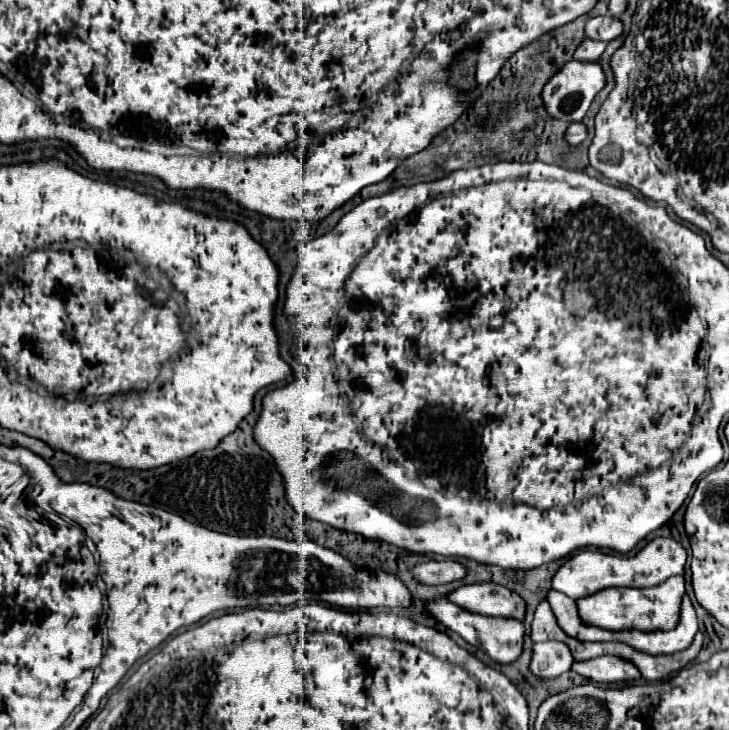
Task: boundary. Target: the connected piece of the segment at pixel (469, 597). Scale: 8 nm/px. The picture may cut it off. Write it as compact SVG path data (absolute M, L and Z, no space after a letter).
M494 582L462 586L450 592L448 600L474 614L516 618L520 622L526 616L526 602L522 602L522 598L518 598L518 594L514 594L512 590Z

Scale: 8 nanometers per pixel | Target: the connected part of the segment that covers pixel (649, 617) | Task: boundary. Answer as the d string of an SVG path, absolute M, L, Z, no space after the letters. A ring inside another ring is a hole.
M672 576L666 582L654 586L654 588L608 588L600 590L592 596L578 600L578 612L580 618L598 628L606 630L672 630L678 624L680 616L680 602L684 596L684 576Z

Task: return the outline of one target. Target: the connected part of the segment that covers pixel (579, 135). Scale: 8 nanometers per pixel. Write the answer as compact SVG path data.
M582 122L572 124L572 126L568 128L568 132L566 132L566 140L570 142L570 146L582 144L582 142L586 140L586 136L588 136L588 128L586 128Z

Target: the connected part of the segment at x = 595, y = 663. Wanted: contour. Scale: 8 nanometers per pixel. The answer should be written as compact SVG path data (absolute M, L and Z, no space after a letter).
M598 656L586 662L574 662L572 670L594 680L594 682L628 682L628 680L640 680L642 674L638 674L638 668L624 658L614 656Z

